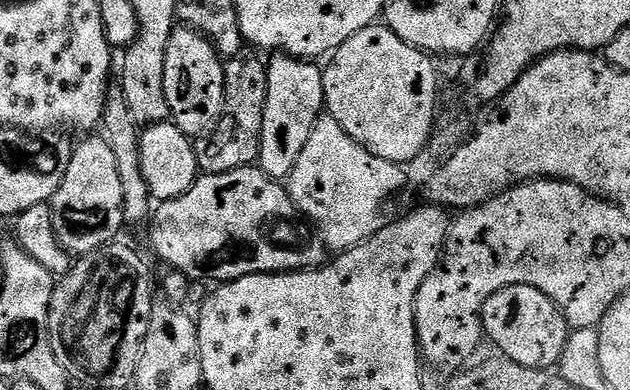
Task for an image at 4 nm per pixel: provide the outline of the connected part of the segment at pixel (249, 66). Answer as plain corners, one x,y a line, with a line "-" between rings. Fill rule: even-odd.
254,53
235,54
225,62
227,71
227,101
219,125
206,139
207,147
198,151
199,169
203,174
233,172
237,168
254,166
259,161
261,128
265,120
265,96
269,92
267,62

